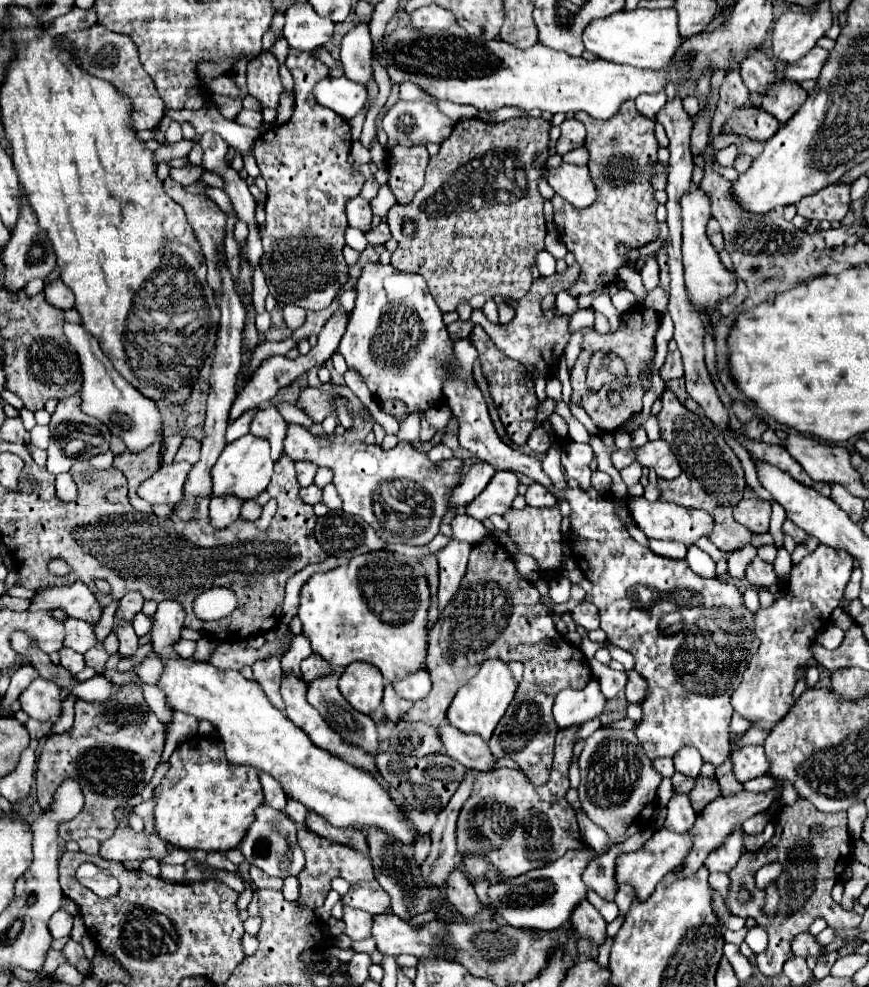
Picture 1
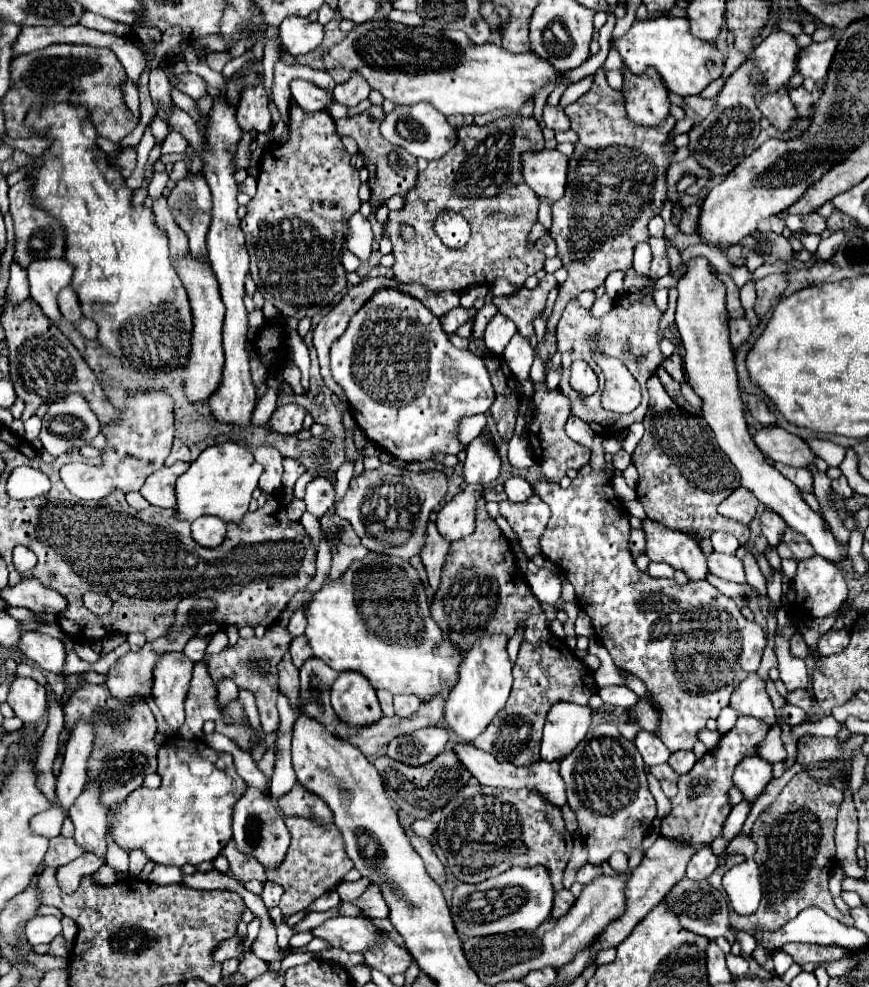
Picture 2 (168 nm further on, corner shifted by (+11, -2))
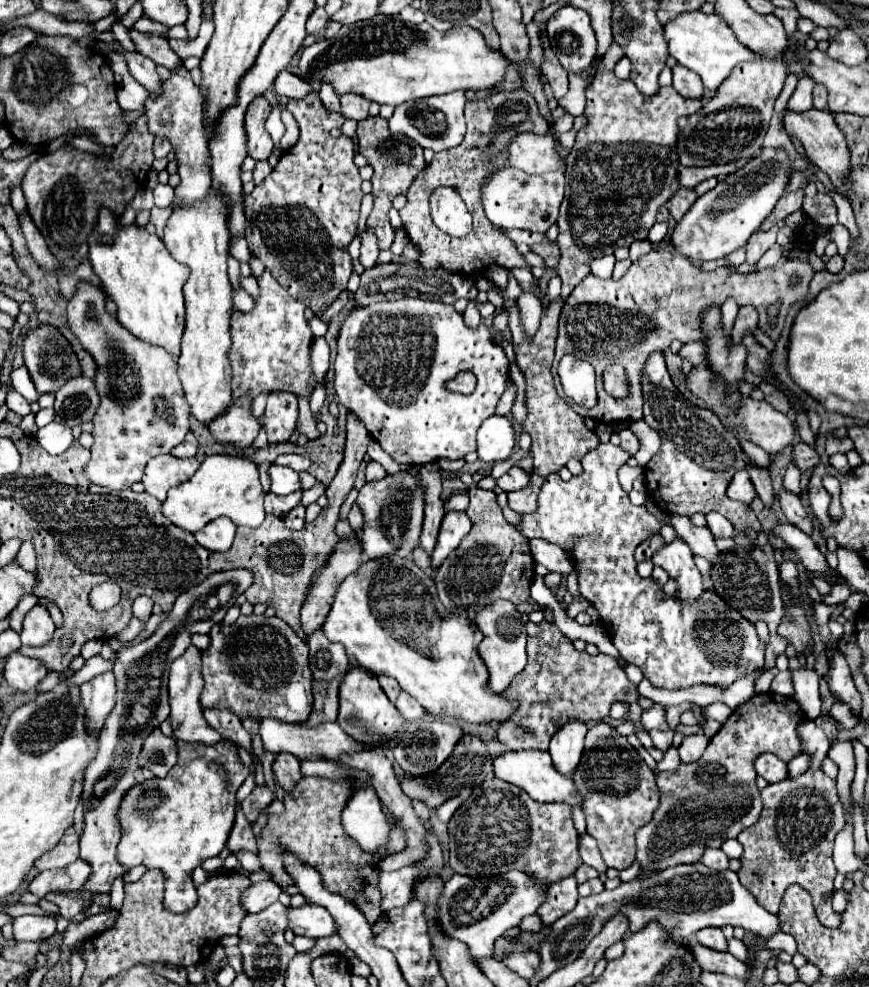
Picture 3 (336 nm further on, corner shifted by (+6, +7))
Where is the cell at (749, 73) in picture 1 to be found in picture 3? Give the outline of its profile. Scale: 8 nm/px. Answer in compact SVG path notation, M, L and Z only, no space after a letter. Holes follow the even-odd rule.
M809 109L803 113L793 113L793 111L785 111L783 117L785 123L785 131L793 137L799 139L805 147L807 157L823 171L831 177L833 183L841 183L845 173L849 171L849 151L847 151L847 143L845 137L841 135L841 131L837 129L833 117L829 111L819 111L819 109Z

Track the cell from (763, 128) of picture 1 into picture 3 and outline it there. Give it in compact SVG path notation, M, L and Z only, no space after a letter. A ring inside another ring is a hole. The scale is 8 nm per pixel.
M675 65L673 67L673 89L683 95L685 99L701 99L703 97L703 85L697 73Z

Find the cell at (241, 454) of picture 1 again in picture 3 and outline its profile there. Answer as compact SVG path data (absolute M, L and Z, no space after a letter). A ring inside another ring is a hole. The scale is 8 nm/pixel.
M215 453L205 457L191 479L169 489L169 497L161 509L171 523L191 533L197 533L201 527L205 527L205 523L221 515L229 517L235 525L259 527L265 519L263 497L265 493L259 483L259 469L251 457Z

